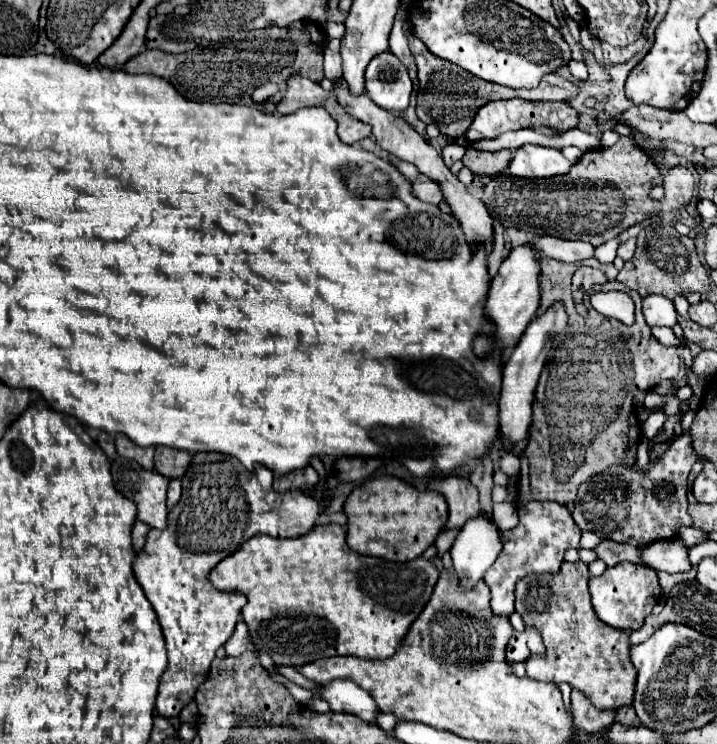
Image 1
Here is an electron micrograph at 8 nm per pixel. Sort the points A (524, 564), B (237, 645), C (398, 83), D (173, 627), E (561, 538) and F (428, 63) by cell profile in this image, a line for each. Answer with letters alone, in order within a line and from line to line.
A E
B
C
D
F

